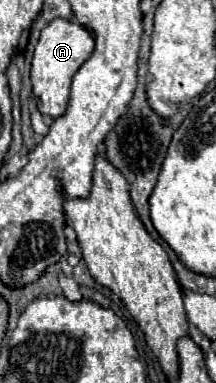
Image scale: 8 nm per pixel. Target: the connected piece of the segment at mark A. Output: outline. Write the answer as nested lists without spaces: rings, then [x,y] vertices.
[[[57,18],[43,28],[31,62],[31,88],[41,114],[59,118],[67,112],[71,80],[79,70],[79,66],[91,56],[93,48],[95,48],[93,34],[77,22]]]

